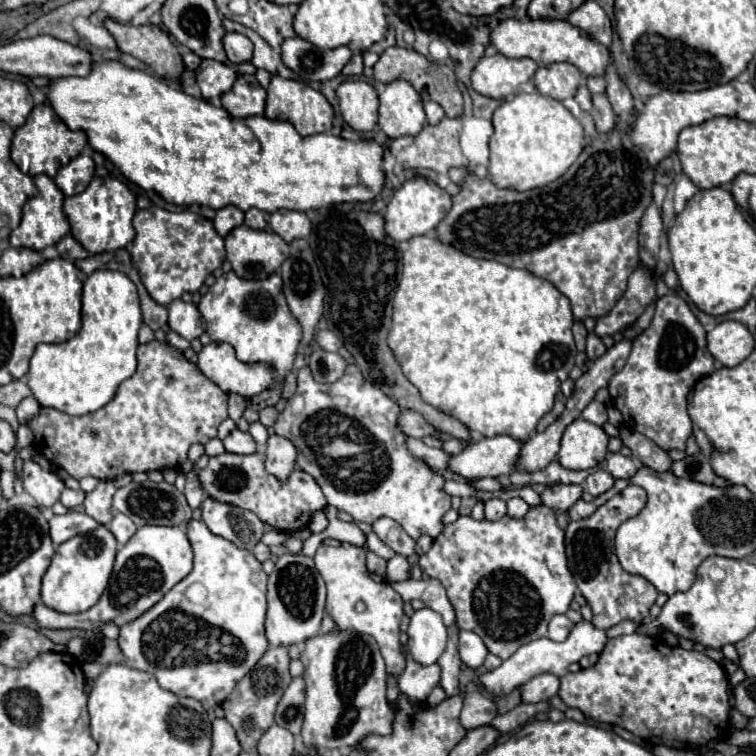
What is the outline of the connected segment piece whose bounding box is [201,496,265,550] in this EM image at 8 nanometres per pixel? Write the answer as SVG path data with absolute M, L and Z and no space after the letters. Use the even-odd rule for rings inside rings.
M207 496L201 512L203 522L213 534L247 550L253 550L265 532L265 524L257 518L257 514L241 510L239 506L229 506L229 502L217 502Z

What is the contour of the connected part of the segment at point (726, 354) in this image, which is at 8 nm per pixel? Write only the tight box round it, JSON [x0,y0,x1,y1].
[707,320,755,368]

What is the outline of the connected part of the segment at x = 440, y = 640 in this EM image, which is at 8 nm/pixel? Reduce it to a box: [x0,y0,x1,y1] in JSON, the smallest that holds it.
[407,608,447,666]

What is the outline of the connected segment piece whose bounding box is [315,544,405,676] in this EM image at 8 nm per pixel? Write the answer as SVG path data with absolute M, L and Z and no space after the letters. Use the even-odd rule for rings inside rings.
M319 546L315 554L315 568L327 584L327 612L337 622L339 630L353 630L359 634L369 634L377 640L381 654L387 662L389 674L401 674L405 670L405 656L399 650L399 626L403 616L403 600L391 588L389 582L373 582L365 568L365 550L357 546ZM363 600L367 604L365 612L357 612L355 604Z

